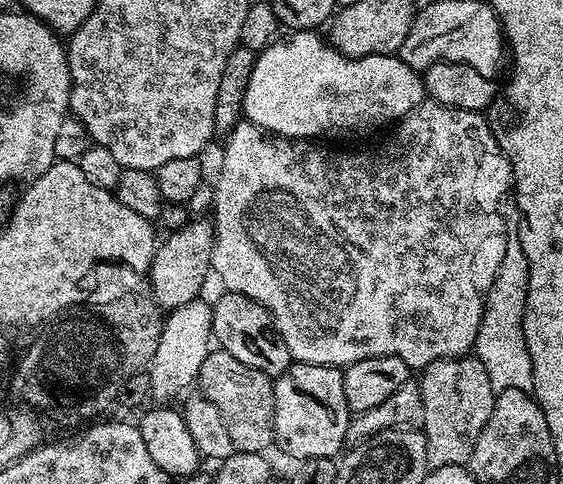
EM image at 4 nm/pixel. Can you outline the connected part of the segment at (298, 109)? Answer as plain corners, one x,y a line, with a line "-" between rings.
291,31
287,40
278,38
269,44
261,52
257,53
254,61
254,69
248,78
248,90
244,94
244,102
242,103
242,115
249,120
251,124
260,126
268,133
275,136
285,136
292,140
310,140
311,138
322,138
318,136
354,136
357,132
370,132
373,128
382,128
393,126
398,121
403,120
413,108
423,103
426,96
426,85
423,77
419,75
415,69
409,68
396,54
393,56
345,56
343,52
339,52
337,48
331,46
325,39
318,37
317,31
308,32

